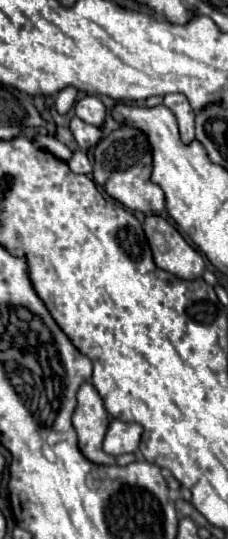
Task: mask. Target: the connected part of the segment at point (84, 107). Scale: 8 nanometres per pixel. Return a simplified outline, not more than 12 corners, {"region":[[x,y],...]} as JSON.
{"region":[[94,94],[82,96],[74,112],[88,124],[102,126],[106,108]]}

